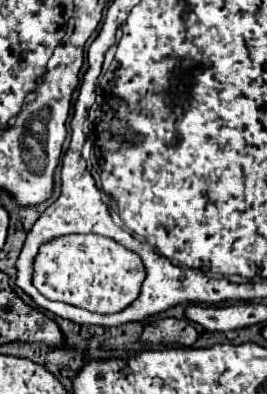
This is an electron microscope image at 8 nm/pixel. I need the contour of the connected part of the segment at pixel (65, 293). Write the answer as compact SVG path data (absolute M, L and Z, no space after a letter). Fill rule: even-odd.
M70 234L40 244L38 254L34 258L32 284L48 300L66 302L98 314L112 314L124 310L130 302L138 298L144 278L146 268L136 252L124 248L108 236Z

